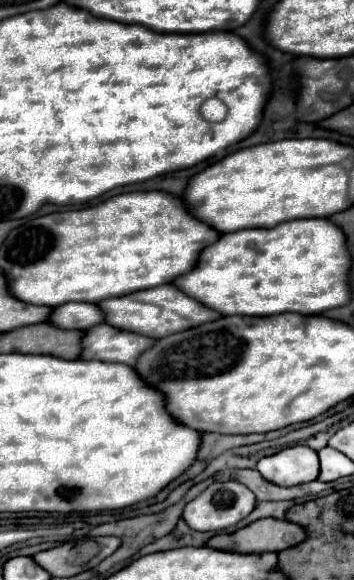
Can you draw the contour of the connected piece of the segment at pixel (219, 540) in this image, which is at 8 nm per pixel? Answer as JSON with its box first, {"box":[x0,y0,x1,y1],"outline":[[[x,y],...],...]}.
{"box":[206,519,306,555],"outline":[[[260,519],[234,531],[234,535],[214,535],[206,541],[206,545],[220,551],[262,555],[266,551],[278,553],[288,547],[294,547],[302,543],[304,537],[306,533],[300,525],[282,519]]]}

